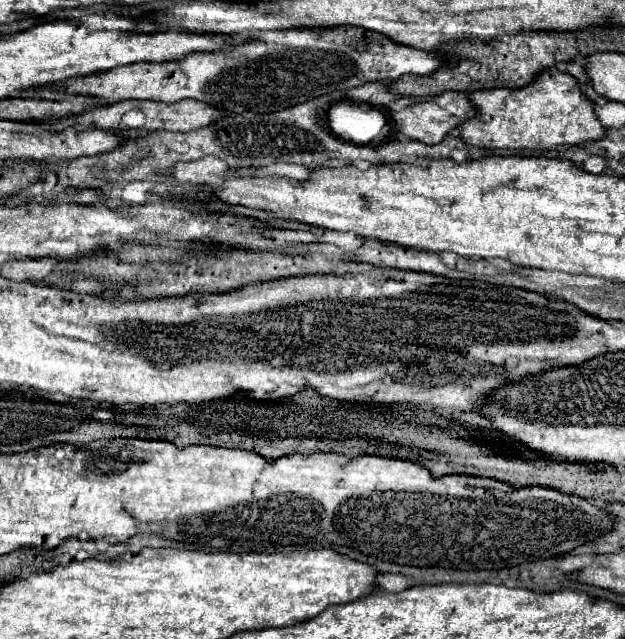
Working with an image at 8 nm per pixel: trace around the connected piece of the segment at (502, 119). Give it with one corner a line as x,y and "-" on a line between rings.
548,67
540,71
540,75
526,87
522,89
480,89
466,93
470,105
474,111
478,111
472,119
462,121
458,125
460,137
466,145
482,147
482,149
554,149
558,145
572,147
584,141
598,141
602,135
606,135
606,129
600,125
598,117
594,115
592,103
586,99
582,93
578,81
568,75
558,71
556,67

